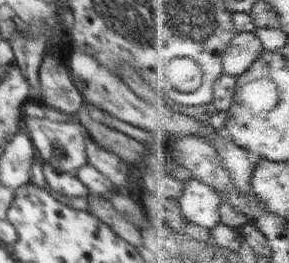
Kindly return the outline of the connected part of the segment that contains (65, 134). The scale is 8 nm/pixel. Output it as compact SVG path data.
M46 118L25 120L36 154L45 164L72 174L87 164L85 127Z

